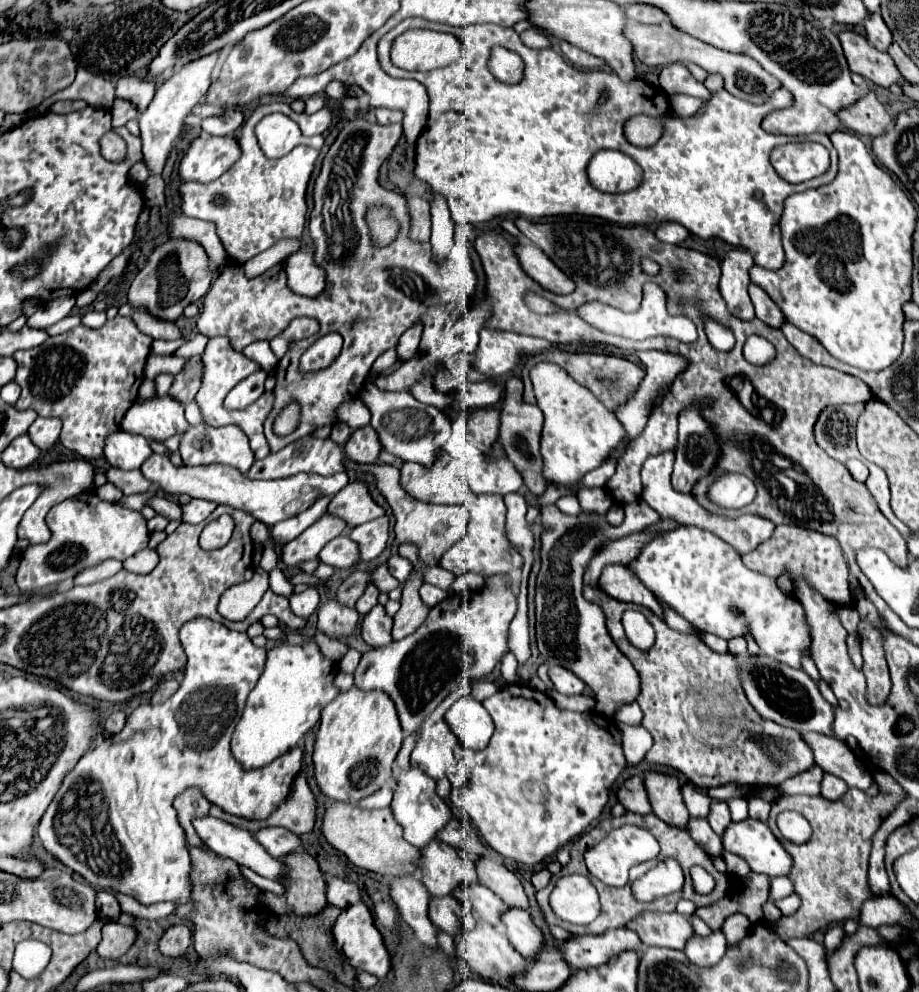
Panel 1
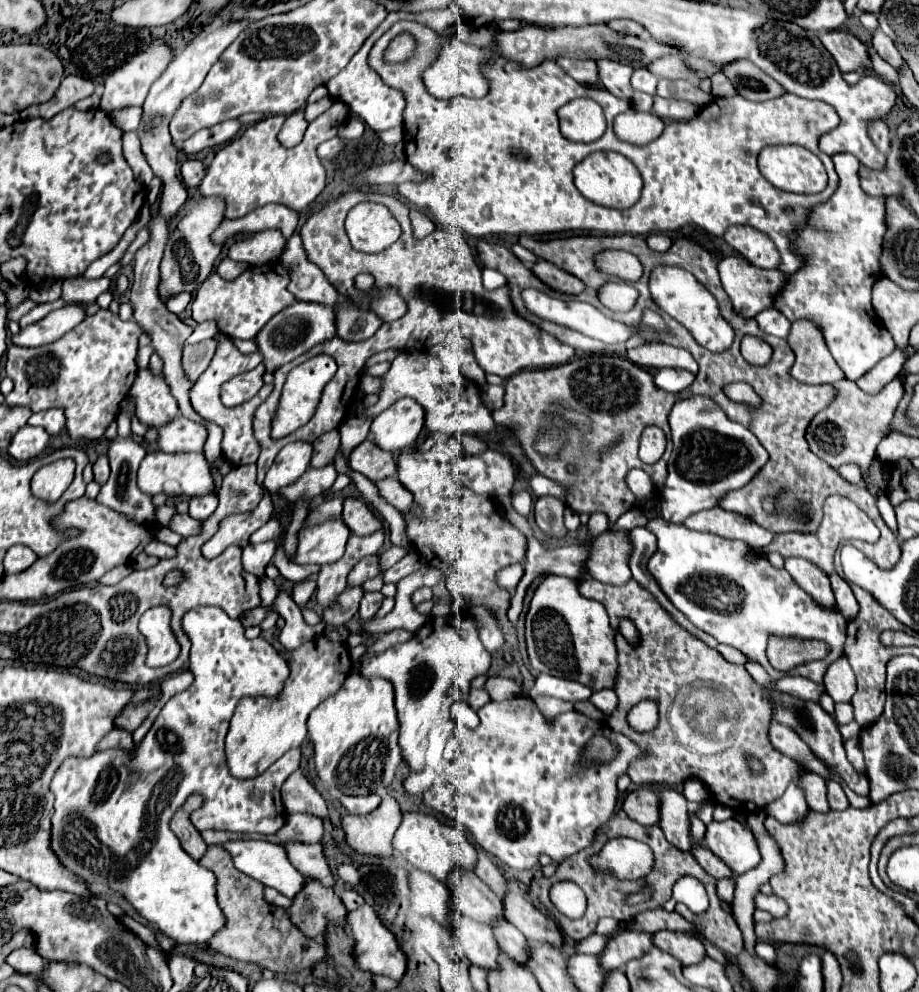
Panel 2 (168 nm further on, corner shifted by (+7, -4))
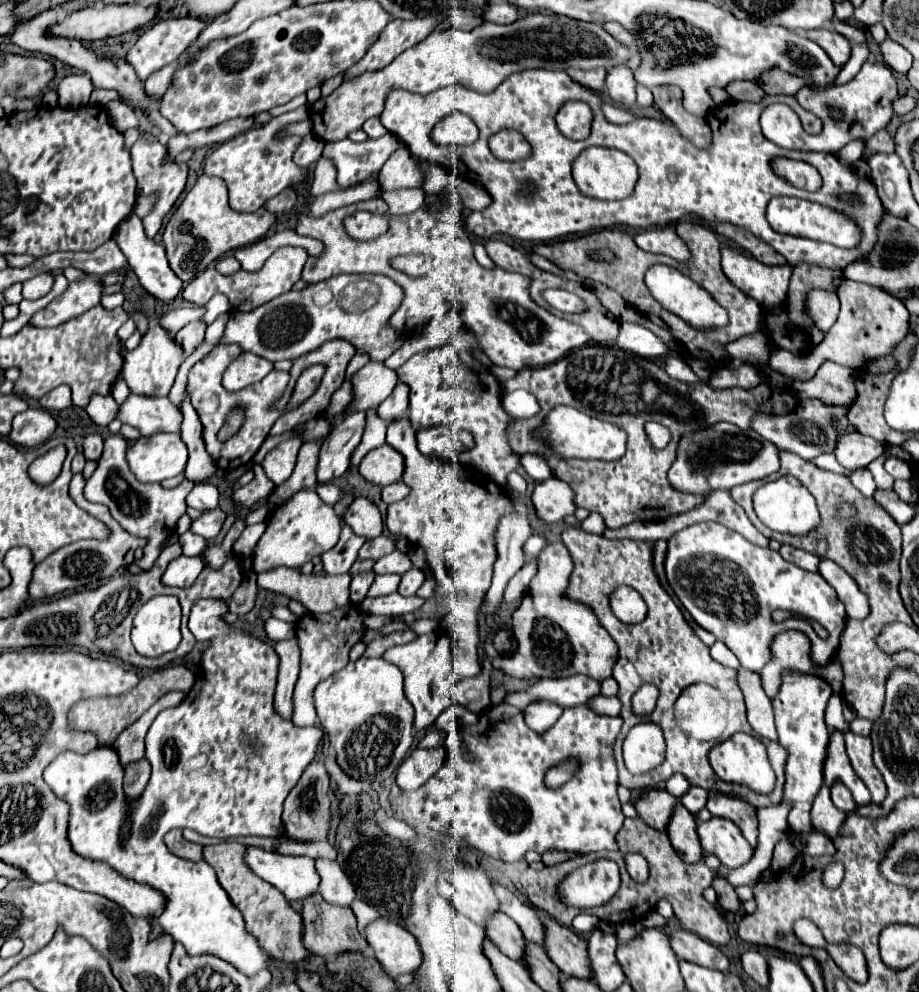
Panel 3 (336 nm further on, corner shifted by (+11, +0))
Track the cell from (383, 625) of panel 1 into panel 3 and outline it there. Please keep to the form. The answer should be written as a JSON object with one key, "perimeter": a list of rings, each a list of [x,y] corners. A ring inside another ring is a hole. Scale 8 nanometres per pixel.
{"perimeter":[[[365,572],[365,574],[353,576],[353,582],[351,582],[351,602],[361,602],[367,596],[373,580],[375,580],[373,572]]]}

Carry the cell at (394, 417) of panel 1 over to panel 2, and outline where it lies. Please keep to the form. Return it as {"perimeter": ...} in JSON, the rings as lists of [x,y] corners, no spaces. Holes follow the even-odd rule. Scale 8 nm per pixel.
{"perimeter":[[[401,398],[385,412],[381,412],[373,424],[373,442],[389,452],[399,452],[415,444],[419,432],[423,430],[425,412],[413,398]]]}

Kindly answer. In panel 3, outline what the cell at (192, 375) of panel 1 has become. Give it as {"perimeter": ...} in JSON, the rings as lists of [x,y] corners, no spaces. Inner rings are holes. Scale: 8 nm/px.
{"perimeter":[[[199,320],[187,324],[185,330],[177,334],[177,342],[183,346],[187,354],[193,354],[203,344],[203,340],[205,340],[205,324]]]}

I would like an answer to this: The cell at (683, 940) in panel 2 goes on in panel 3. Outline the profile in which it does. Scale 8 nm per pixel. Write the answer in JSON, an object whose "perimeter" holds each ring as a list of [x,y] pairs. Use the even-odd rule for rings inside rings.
{"perimeter":[[[675,930],[669,934],[669,940],[671,940],[673,952],[681,960],[701,964],[707,968],[715,968],[715,970],[727,970],[729,968],[727,956],[717,946],[699,938],[697,934],[691,934],[687,930]]]}

